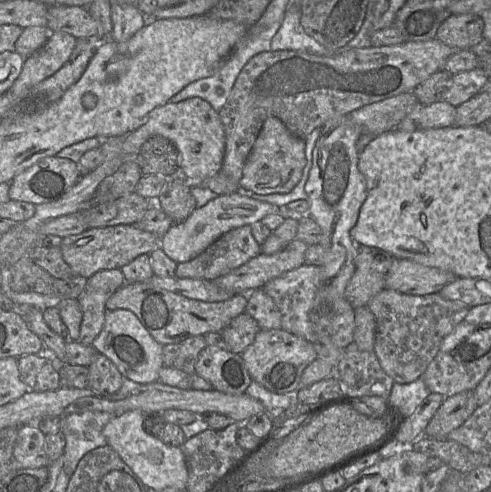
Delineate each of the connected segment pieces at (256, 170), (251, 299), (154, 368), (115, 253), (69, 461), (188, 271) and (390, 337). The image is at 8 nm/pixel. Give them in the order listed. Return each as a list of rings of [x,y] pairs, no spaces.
[[[268,117],[244,164],[239,190],[262,195],[292,191],[306,166],[305,144],[305,140],[293,135],[279,118]]]
[[[256,289],[248,294],[246,312],[257,321],[262,330],[283,329],[278,307],[263,289]]]
[[[120,308],[113,311],[107,310],[103,328],[93,340],[92,346],[109,358],[124,378],[139,384],[145,385],[158,381],[159,371],[164,366],[163,346],[151,336],[130,310]]]
[[[119,224],[104,228],[89,228],[80,234],[62,239],[60,249],[70,266],[74,279],[84,281],[101,270],[120,269],[141,254],[150,254],[159,246],[160,237],[133,224]]]
[[[84,411],[62,417],[61,431],[66,439],[64,459],[69,476],[86,453],[108,444],[102,430],[113,418],[111,413],[103,411]]]
[[[244,225],[223,234],[196,258],[177,263],[175,277],[216,280],[244,265],[262,252],[251,225]]]
[[[383,289],[367,306],[376,319],[374,353],[384,372],[399,384],[415,381],[438,353],[442,340],[464,320],[470,308],[464,302],[443,298],[438,292],[409,295]]]

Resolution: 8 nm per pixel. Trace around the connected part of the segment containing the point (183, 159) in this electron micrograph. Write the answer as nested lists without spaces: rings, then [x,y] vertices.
[[[189,98],[178,103],[167,102],[153,109],[142,125],[127,134],[123,140],[123,153],[136,156],[144,142],[151,136],[167,138],[179,153],[179,175],[187,182],[200,183],[221,171],[225,153],[223,125],[211,105],[201,98]]]

